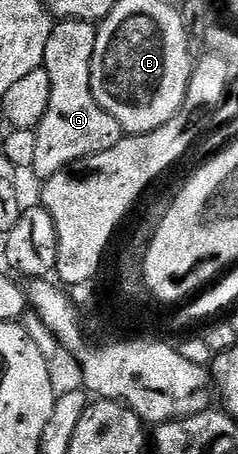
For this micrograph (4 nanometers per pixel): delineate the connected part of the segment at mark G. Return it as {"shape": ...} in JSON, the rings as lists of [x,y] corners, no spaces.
{"shape":[[[60,20],[53,23],[50,42],[46,42],[46,54],[42,67],[50,74],[50,106],[42,118],[42,122],[34,130],[38,138],[38,146],[34,153],[31,171],[40,175],[41,181],[49,180],[54,174],[65,171],[75,160],[87,161],[99,152],[110,150],[122,138],[120,124],[98,102],[92,93],[92,59],[96,45],[97,25],[90,20]]]}

